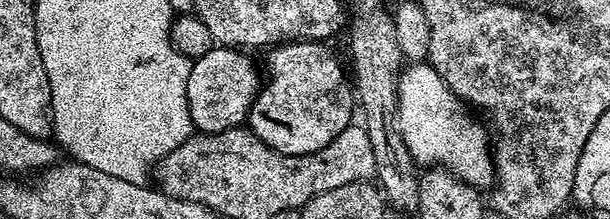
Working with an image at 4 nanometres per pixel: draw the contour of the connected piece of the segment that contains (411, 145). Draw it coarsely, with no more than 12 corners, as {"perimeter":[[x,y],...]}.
{"perimeter":[[428,63],[398,74],[396,124],[418,167],[486,191],[492,137]]}

